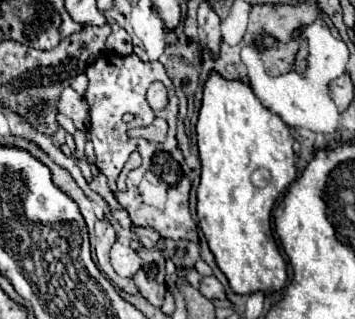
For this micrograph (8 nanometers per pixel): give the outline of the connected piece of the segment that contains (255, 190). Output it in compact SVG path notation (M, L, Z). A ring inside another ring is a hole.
M211 71L203 85L203 101L197 119L197 145L201 157L201 183L197 189L197 217L199 227L207 237L207 243L215 255L219 269L227 275L235 293L247 295L255 291L279 291L287 281L287 263L279 253L279 247L271 231L271 211L277 197L295 181L295 151L293 151L291 127L283 123L279 115L263 107L249 83L223 79L217 71ZM259 169L267 169L265 183L255 183Z

